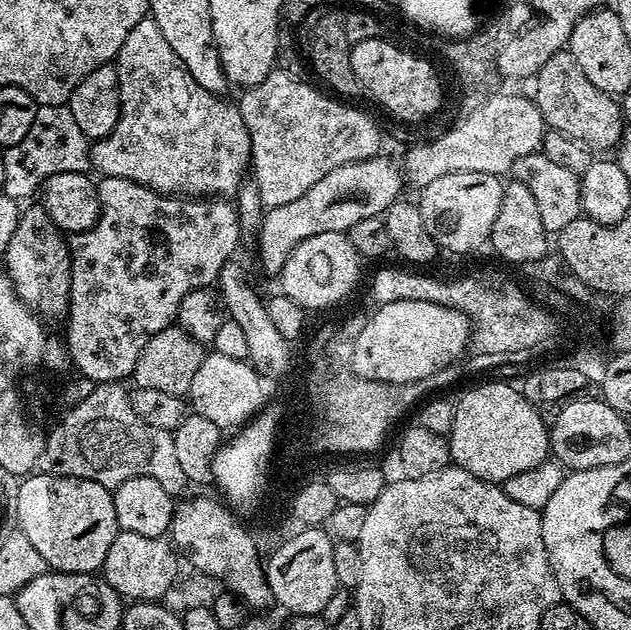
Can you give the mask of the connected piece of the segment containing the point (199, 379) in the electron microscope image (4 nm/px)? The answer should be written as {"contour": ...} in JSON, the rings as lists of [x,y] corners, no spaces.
{"contour":[[[208,351],[190,383],[186,397],[190,402],[191,412],[202,415],[202,419],[210,419],[210,423],[217,425],[222,431],[236,431],[264,408],[264,386],[265,382],[248,361],[229,359],[226,355]]]}

